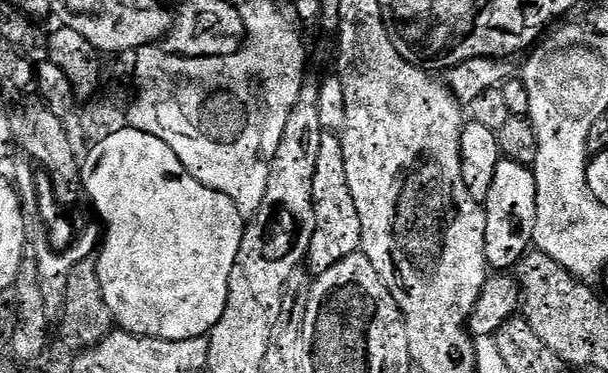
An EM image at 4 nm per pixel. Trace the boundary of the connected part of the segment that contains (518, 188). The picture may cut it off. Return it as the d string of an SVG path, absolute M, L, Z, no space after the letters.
M500 159L494 171L489 194L483 201L483 253L495 270L511 270L527 254L532 245L536 216L536 180L534 171L524 164Z

